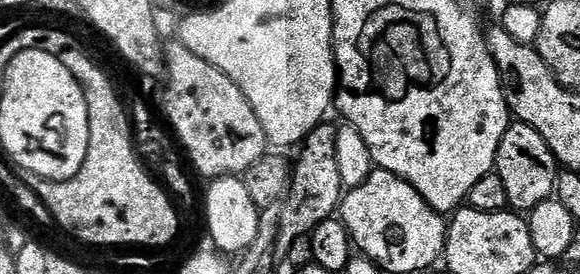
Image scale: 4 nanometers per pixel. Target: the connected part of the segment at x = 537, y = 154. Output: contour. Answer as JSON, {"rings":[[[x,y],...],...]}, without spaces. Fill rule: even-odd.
{"rings":[[[516,120],[505,130],[504,137],[500,140],[495,171],[504,180],[510,206],[518,212],[529,212],[544,200],[553,197],[560,166],[540,132],[531,125]]]}

